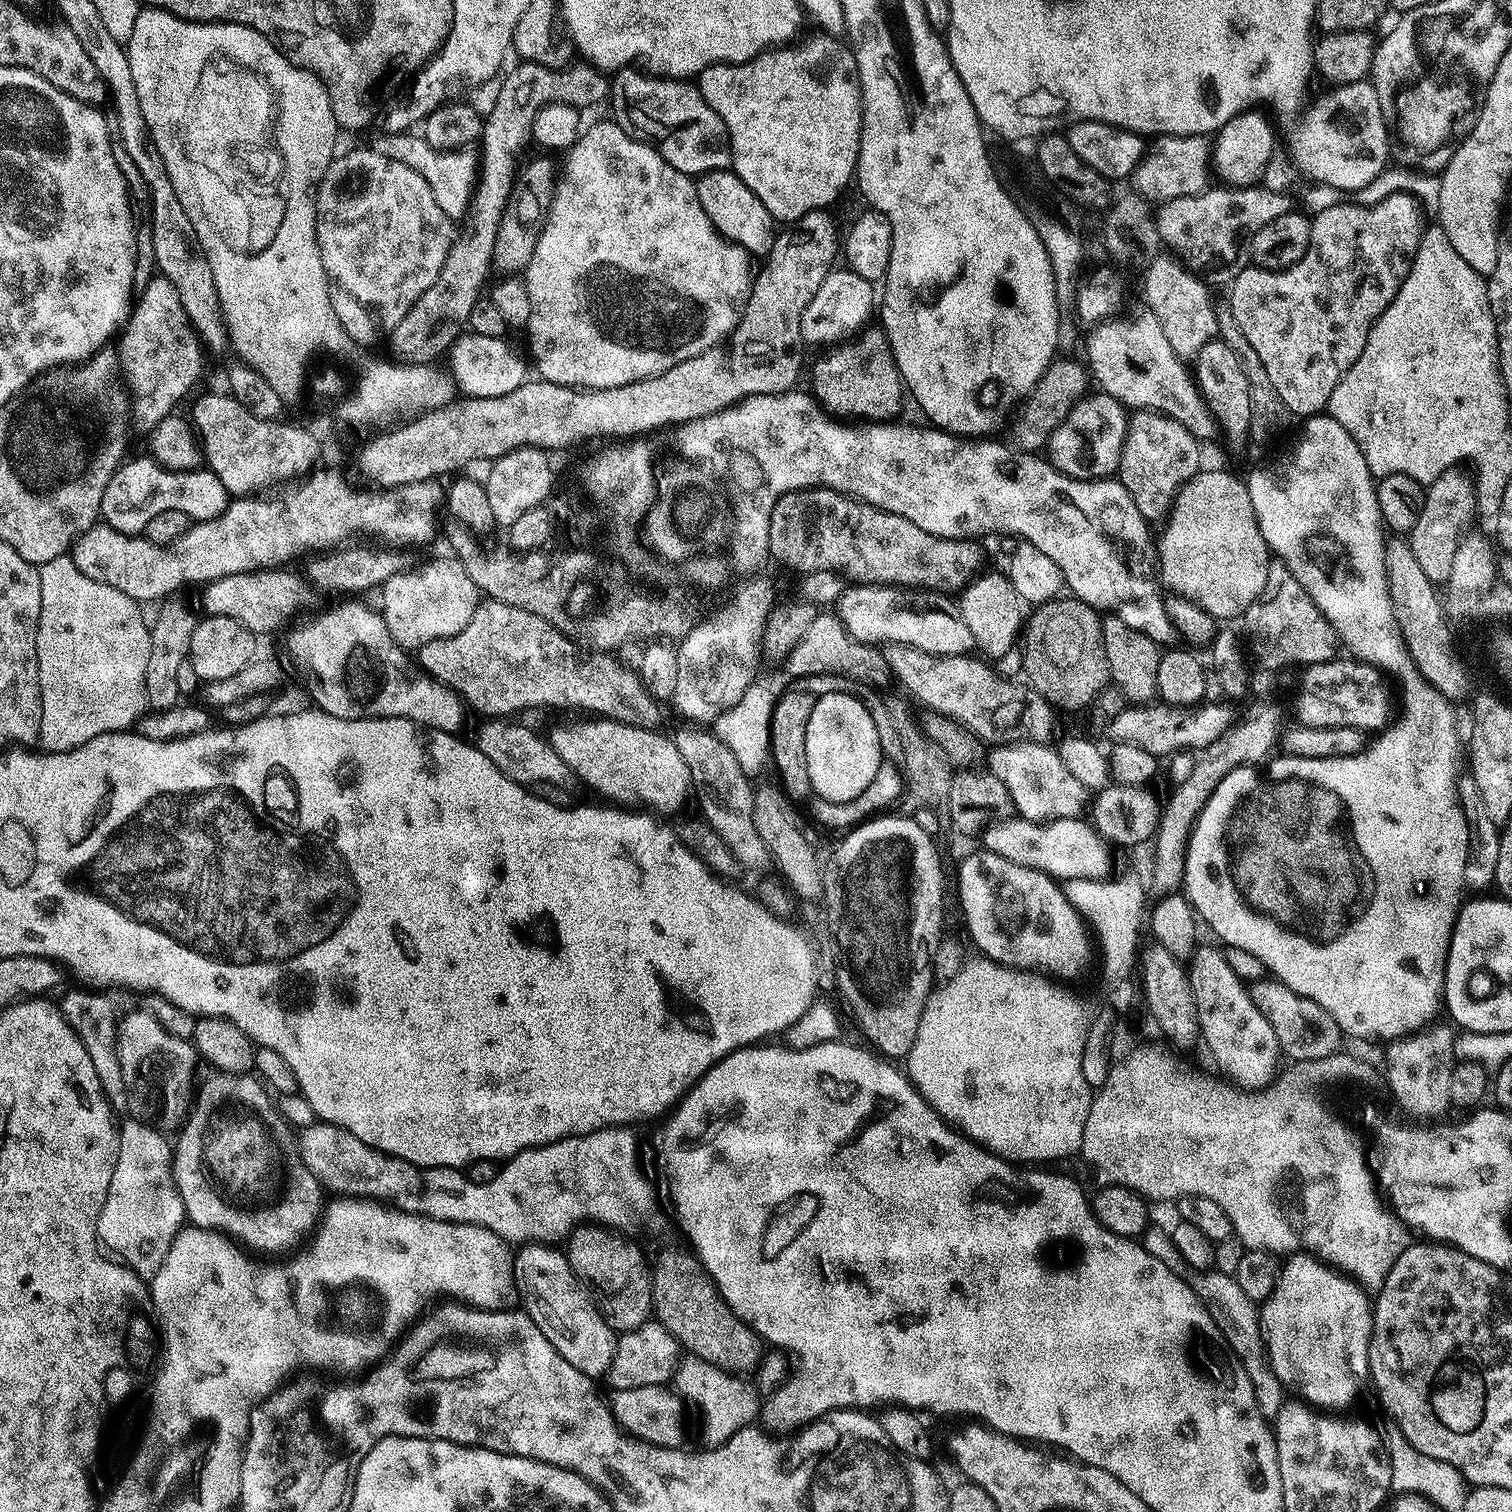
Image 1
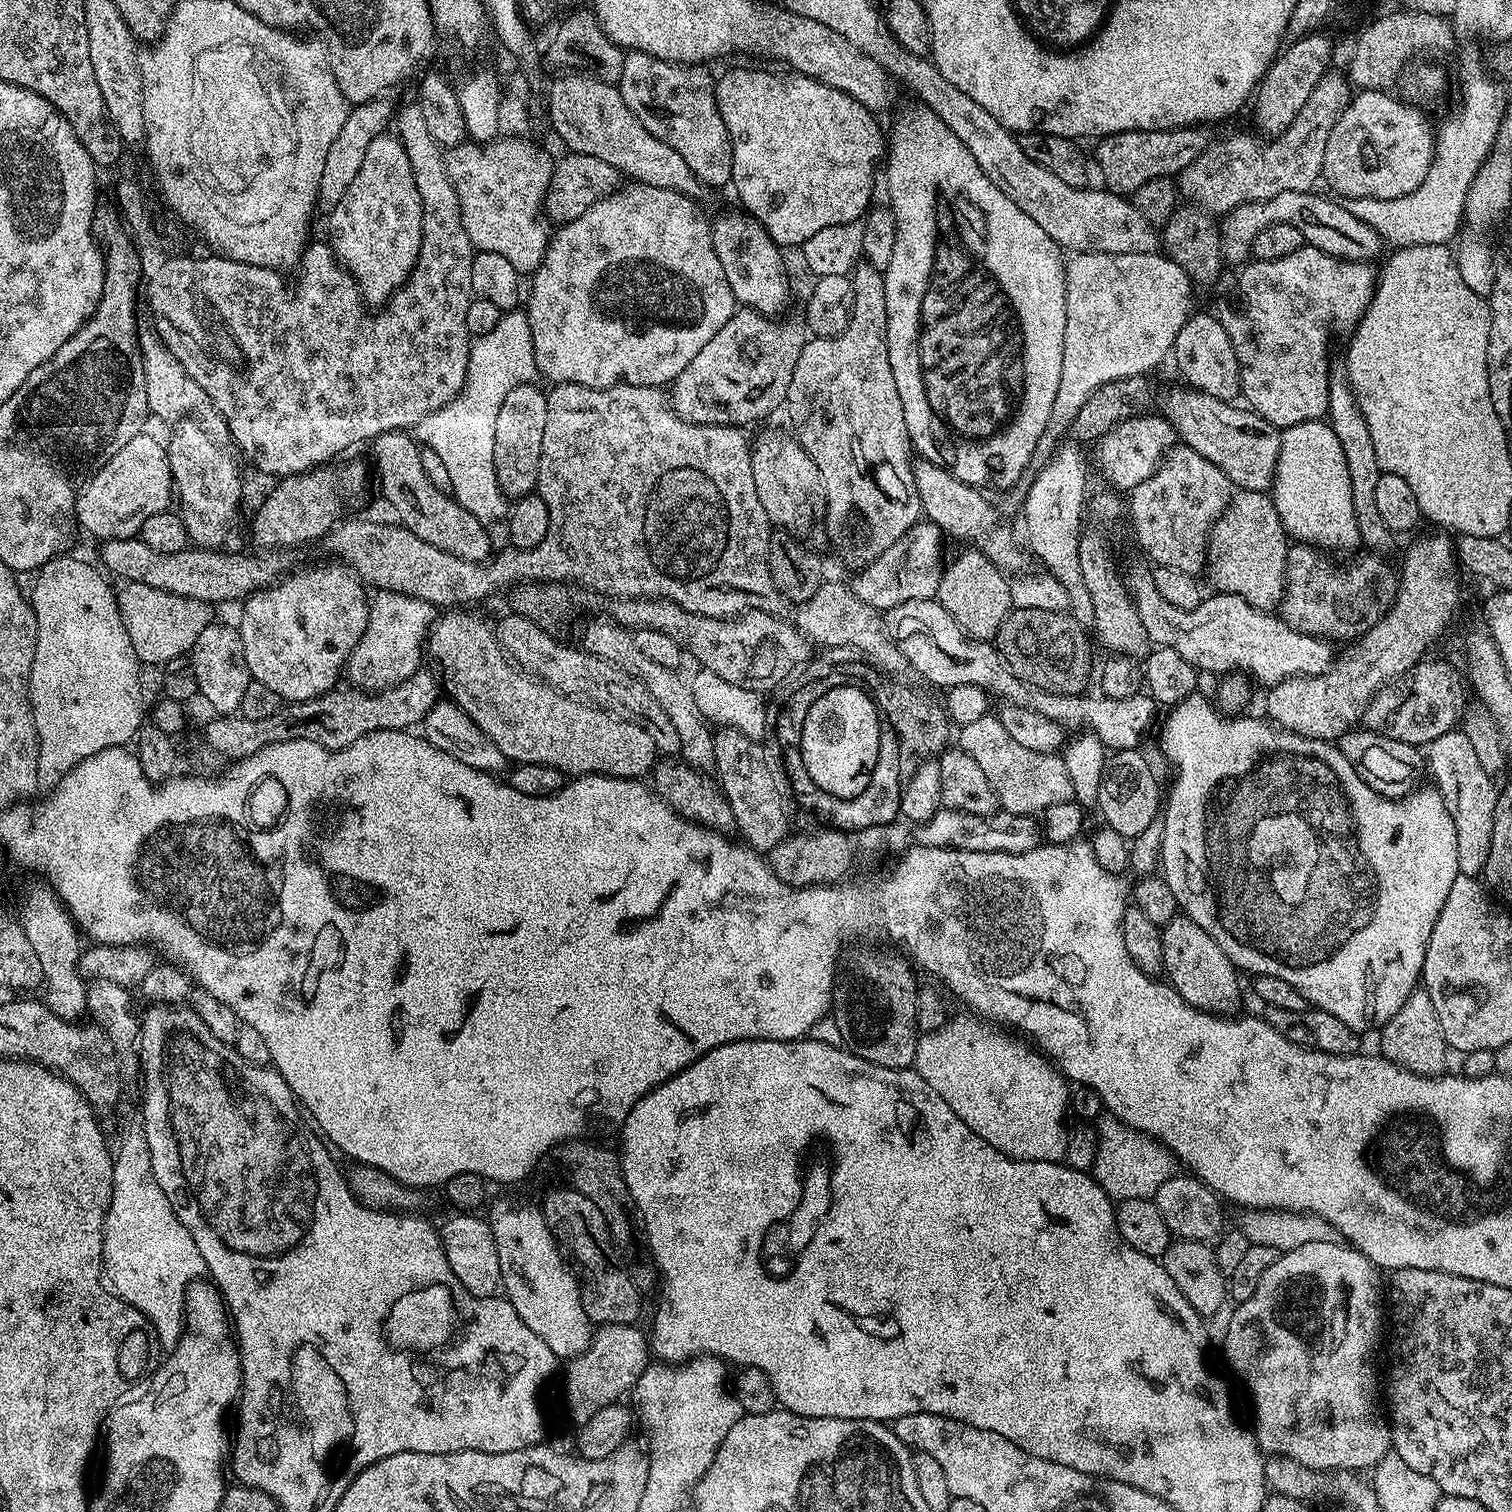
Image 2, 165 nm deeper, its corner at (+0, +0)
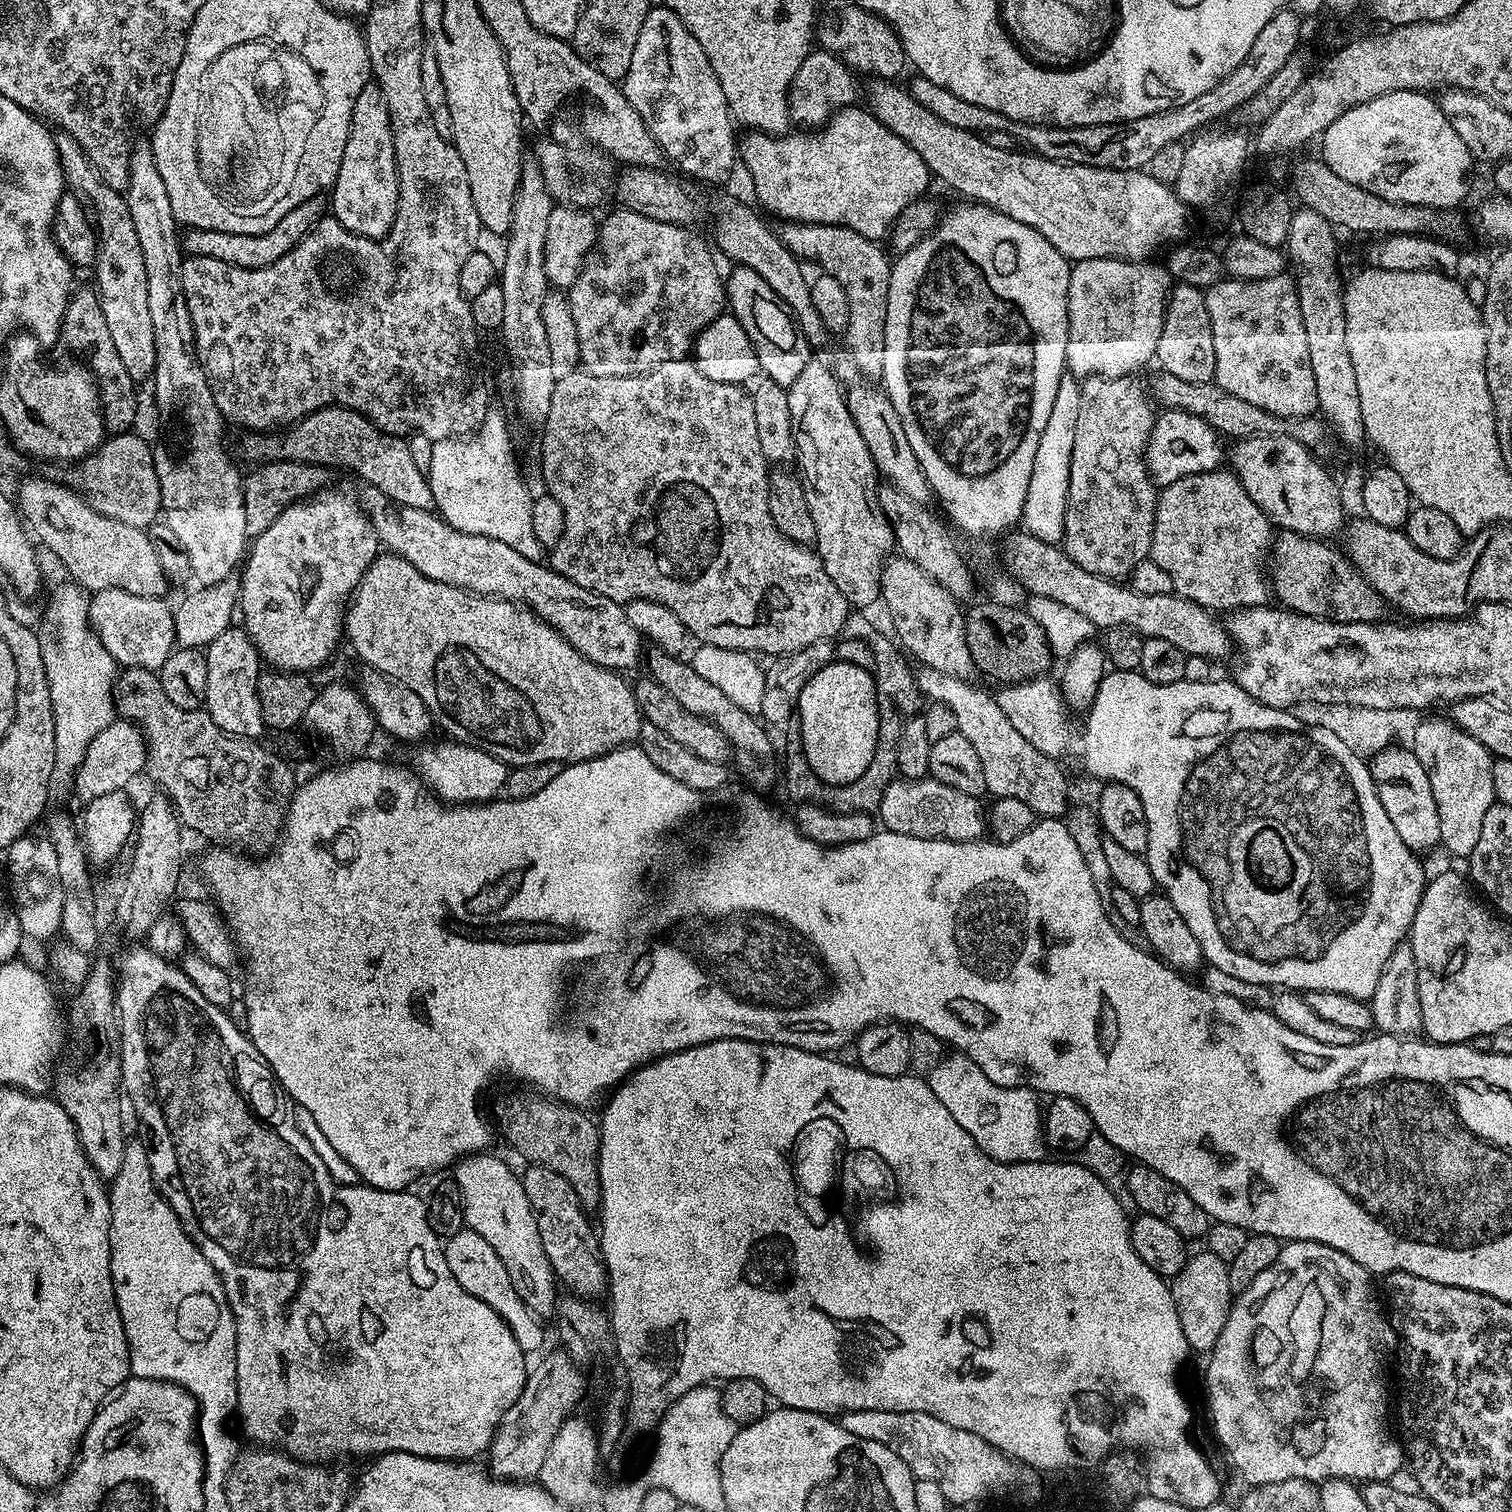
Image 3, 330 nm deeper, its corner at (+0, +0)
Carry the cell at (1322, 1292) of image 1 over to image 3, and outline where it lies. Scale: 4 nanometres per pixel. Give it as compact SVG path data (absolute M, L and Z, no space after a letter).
M1289 1240L1281 1247L1278 1258L1274 1258L1274 1266L1266 1266L1266 1270L1262 1270L1262 1274L1258 1274L1258 1278L1254 1278L1254 1282L1250 1282L1250 1286L1246 1291L1239 1293L1232 1301L1232 1309L1226 1318L1226 1326L1222 1326L1222 1334L1218 1338L1218 1342L1212 1347L1210 1355L1207 1357L1208 1369L1204 1372L1204 1388L1208 1391L1208 1408L1212 1411L1212 1428L1216 1431L1216 1436L1220 1439L1222 1447L1228 1451L1228 1460L1236 1467L1236 1472L1245 1480L1245 1485L1255 1486L1257 1484L1269 1484L1270 1482L1286 1482L1286 1478L1302 1478L1303 1480L1311 1480L1313 1482L1323 1482L1325 1480L1342 1479L1353 1482L1367 1482L1369 1480L1382 1480L1388 1482L1396 1471L1402 1468L1406 1460L1406 1453L1402 1447L1401 1441L1395 1435L1388 1433L1388 1384L1384 1381L1384 1363L1388 1360L1388 1344L1395 1345L1397 1343L1396 1332L1390 1327L1390 1321L1386 1315L1385 1309L1382 1307L1381 1301L1378 1299L1378 1292L1372 1289L1373 1277L1367 1268L1363 1268L1358 1262L1354 1262L1354 1258L1350 1258L1346 1254L1342 1254L1338 1250L1334 1250L1325 1244L1319 1244L1316 1240Z

